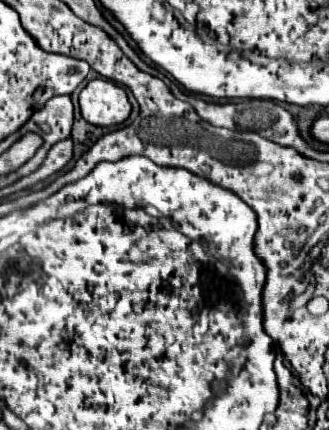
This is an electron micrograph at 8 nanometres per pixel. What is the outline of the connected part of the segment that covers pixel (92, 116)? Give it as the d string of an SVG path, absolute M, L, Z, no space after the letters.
M96 78L80 92L80 110L84 120L94 126L114 126L122 124L132 108L126 92L118 84Z

